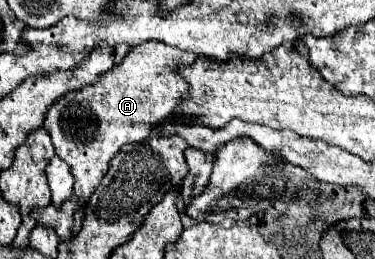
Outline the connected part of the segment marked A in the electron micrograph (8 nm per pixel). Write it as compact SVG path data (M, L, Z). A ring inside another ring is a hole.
M146 42L136 48L130 48L122 64L114 66L98 78L98 84L68 92L58 104L52 104L44 128L52 136L56 154L70 166L74 176L74 194L80 198L80 210L74 212L72 236L82 228L86 200L94 194L94 188L100 184L102 176L108 172L110 160L116 152L130 142L144 140L150 136L152 126L168 118L172 110L182 104L182 96L190 90L186 80L178 76L178 66L194 64L196 54L184 52L162 42Z

